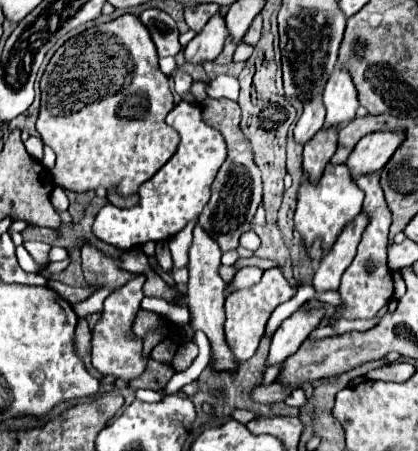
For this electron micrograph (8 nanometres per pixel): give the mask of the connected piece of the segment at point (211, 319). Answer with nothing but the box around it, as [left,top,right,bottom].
[187,226,237,370]

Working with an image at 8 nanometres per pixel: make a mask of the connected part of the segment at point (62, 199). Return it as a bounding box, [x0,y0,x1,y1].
[51,185,70,211]

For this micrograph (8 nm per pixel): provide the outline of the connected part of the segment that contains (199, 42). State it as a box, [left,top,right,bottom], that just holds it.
[185,14,227,64]

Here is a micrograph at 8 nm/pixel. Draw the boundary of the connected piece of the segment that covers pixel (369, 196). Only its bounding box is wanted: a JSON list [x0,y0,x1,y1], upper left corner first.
[329,172,393,326]

